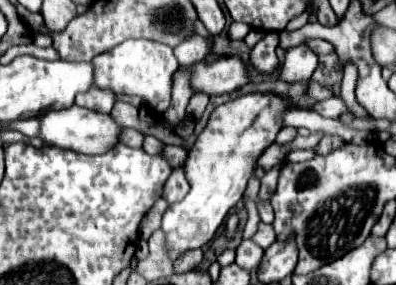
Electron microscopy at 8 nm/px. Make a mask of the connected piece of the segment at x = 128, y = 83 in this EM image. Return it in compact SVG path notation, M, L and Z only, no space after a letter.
M129 39L111 51L97 55L95 63L95 87L111 89L115 93L129 93L141 97L149 109L161 119L171 103L171 75L177 71L179 63L173 55L173 49L165 43L149 39Z

